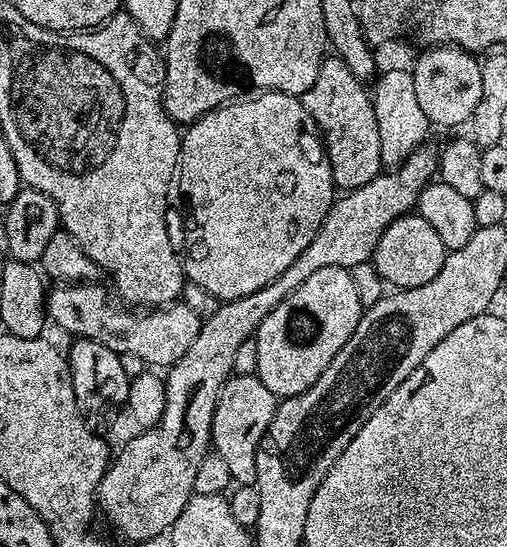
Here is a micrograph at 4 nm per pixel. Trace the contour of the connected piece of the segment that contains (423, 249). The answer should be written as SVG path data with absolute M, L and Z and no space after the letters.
M406 215L397 218L396 221L383 231L383 235L377 244L377 250L371 258L371 265L377 268L377 273L386 281L393 285L394 290L414 289L423 287L423 283L431 283L435 275L439 275L439 267L443 267L445 262L446 247L443 239L435 235L431 228L431 223L419 215Z

